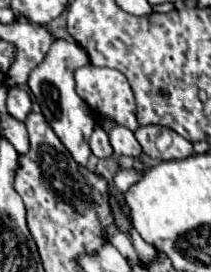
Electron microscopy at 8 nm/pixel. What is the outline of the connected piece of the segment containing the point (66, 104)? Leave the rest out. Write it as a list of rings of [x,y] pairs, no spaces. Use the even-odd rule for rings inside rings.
[[[56,39],[50,51],[46,53],[44,61],[36,65],[28,77],[28,87],[38,101],[42,115],[46,117],[54,133],[60,137],[60,141],[66,145],[66,149],[72,153],[72,157],[78,161],[78,165],[88,163],[90,157],[88,139],[94,129],[94,115],[90,113],[90,107],[78,97],[74,83],[74,71],[78,67],[84,67],[86,63],[88,63],[88,55],[80,45],[70,43],[66,39]]]

